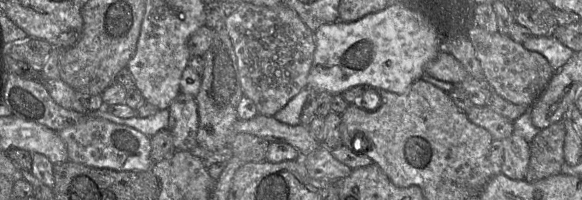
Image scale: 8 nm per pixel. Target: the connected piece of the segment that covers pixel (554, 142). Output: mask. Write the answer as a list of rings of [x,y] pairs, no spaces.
[[[563,121],[541,129],[530,142],[530,160],[525,181],[534,183],[559,174],[565,162],[564,140],[566,130]]]

